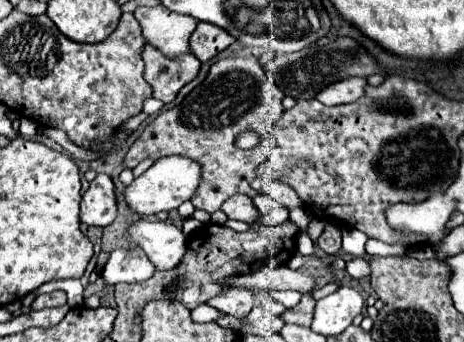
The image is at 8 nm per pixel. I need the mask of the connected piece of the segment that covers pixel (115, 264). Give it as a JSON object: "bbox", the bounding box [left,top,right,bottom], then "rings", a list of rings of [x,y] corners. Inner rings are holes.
{"bbox":[101,246,155,284],"rings":[[[139,246],[135,248],[115,248],[101,272],[105,284],[119,282],[143,282],[151,278],[155,266]]]}

